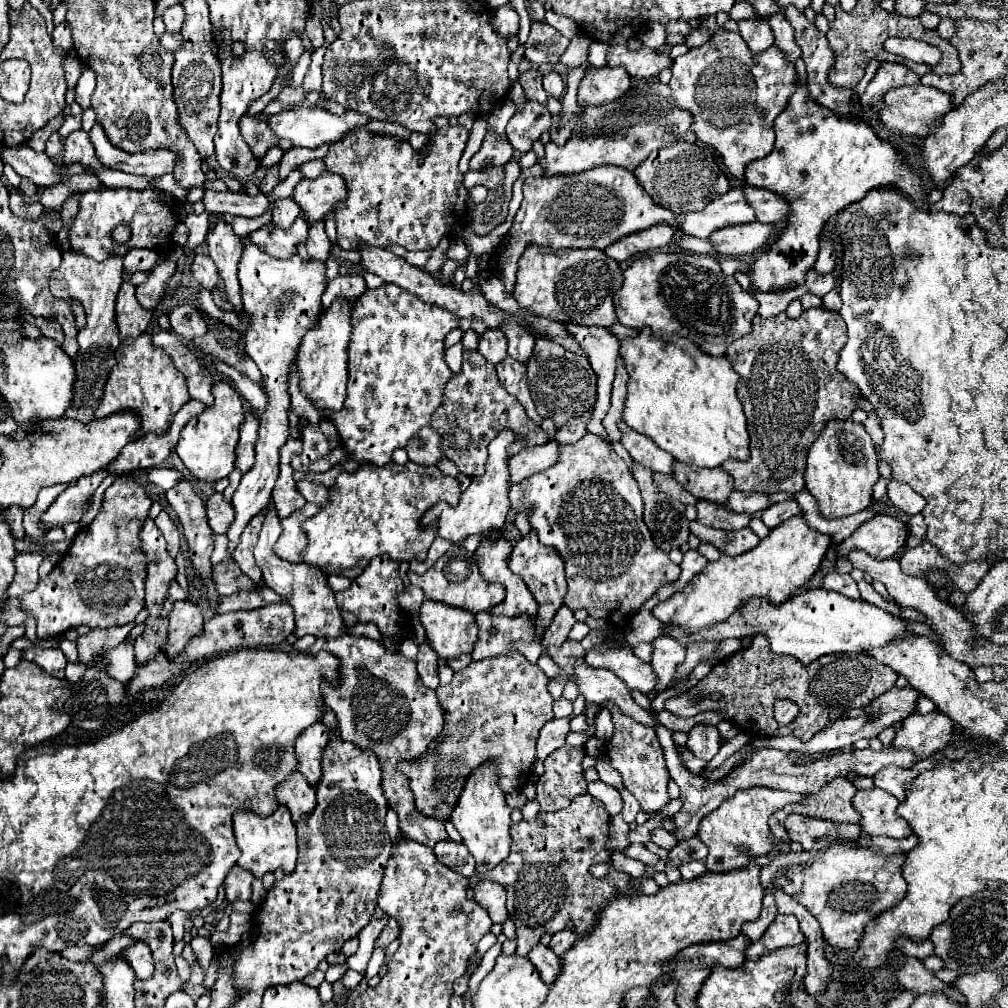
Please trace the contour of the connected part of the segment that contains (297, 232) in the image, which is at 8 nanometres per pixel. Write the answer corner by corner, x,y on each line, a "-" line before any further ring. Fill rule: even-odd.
298,217
288,229
278,229
278,225
264,225
258,231
250,233
250,239
258,243
262,251
272,257
286,259
296,253
296,245
304,243
308,237
308,225
302,217

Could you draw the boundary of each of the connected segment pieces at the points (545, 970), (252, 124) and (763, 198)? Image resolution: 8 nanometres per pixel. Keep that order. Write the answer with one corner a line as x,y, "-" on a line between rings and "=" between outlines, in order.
538,943
538,947
532,947
528,959
538,969
542,981
546,985
552,985
554,979
558,977
558,973
560,973
560,957
554,955
554,951
550,947
=
244,115
240,119
240,133
250,145
256,159
262,159
268,149
278,145
278,137
270,131
268,119
258,119
260,115
=
742,183
742,191
746,195
746,203
750,203
750,207
754,207
758,223
778,223
778,221
786,219
790,207
782,197
778,197
766,189
750,187
748,183

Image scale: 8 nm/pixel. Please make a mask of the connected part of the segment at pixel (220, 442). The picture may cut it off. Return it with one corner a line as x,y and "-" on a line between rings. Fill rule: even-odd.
216,381
212,385
212,395
216,397
212,407
206,407
200,415
192,417
180,435
180,441
176,445
176,453
186,465
186,469
200,481
218,481
222,477
228,477
230,471
234,471
234,449
238,443
238,429
244,419
242,399
236,393
236,389
228,381

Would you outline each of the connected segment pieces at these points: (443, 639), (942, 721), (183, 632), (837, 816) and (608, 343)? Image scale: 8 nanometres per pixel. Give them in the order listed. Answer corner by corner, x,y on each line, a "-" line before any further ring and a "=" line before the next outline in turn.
424,599
420,605
420,621
426,629
426,639
438,657
450,659
474,649
478,637
474,613
=
932,711
928,715
914,713
904,719
900,731
894,737
894,747
912,749
920,759
936,753
954,743
956,739
954,721
940,711
=
176,601
174,609
168,615
168,623
170,623
170,633
168,633
168,641
166,647
162,647
162,651
172,659
178,653
184,651
186,643
194,637
202,633
202,613
198,611
198,607
190,601
=
838,777
826,783
822,791
806,795
802,803
796,805
786,805
778,809
770,816
770,831
774,837
782,841
790,840
784,829
786,815
792,813
802,813
808,817
820,817
820,819
832,819
832,821
842,821
842,823
859,824
861,817
852,807
852,797
856,793
856,787
846,779
=
566,325
566,327
570,335
578,341
582,351
586,353
590,367
598,377
598,399
596,399
594,411
586,429
588,433
598,435
600,439
606,439
602,419
606,417
606,411
610,407
610,389
614,381
614,369
616,369
620,343
610,331
602,327
580,327
580,325

